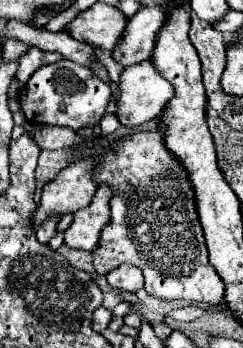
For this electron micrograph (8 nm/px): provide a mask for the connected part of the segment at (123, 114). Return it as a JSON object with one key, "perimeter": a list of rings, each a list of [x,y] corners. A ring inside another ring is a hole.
{"perimeter":[[[150,60],[128,66],[120,76],[118,88],[120,88],[120,98],[118,98],[116,116],[120,118],[120,122],[124,126],[138,126],[138,124],[144,124],[152,118],[158,118],[166,110],[168,102],[174,96],[172,84],[166,78],[162,78],[162,74],[156,70],[156,66]]]}

